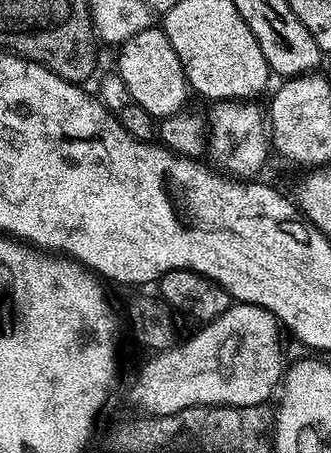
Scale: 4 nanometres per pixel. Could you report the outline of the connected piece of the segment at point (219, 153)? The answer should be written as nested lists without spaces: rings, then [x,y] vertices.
[[[247,99],[240,101],[218,101],[211,106],[212,110],[207,110],[206,117],[210,124],[210,153],[216,156],[215,164],[223,167],[231,176],[237,179],[252,179],[256,173],[268,161],[270,154],[270,122],[265,106],[258,104],[255,100]]]

